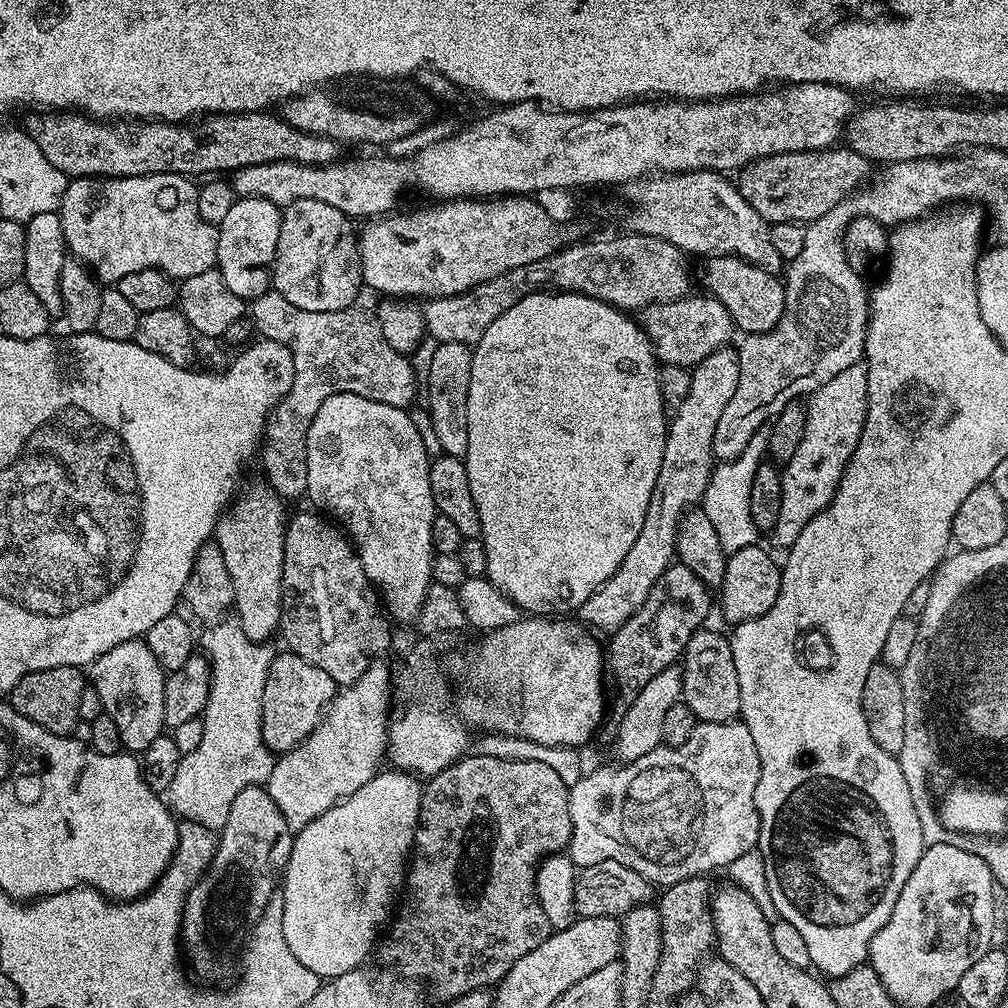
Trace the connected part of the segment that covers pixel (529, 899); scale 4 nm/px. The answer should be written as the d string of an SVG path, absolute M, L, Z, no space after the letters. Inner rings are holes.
M475 754L465 755L446 770L431 777L423 785L420 793L420 813L416 823L416 839L412 841L412 855L406 873L406 887L403 889L398 911L391 921L392 929L389 930L388 937L385 940L383 937L378 944L381 958L386 963L393 964L401 972L397 972L401 977L417 976L418 979L425 980L429 990L432 991L433 998L441 1000L441 1002L453 1000L462 994L488 990L499 984L500 979L510 970L510 966L514 966L514 962L518 962L518 958L530 954L530 950L534 950L534 946L541 944L550 934L548 919L538 902L536 893L536 866L545 856L563 853L568 847L572 837L568 789L569 787L558 778L558 774L543 762L510 761L509 758L484 757Z

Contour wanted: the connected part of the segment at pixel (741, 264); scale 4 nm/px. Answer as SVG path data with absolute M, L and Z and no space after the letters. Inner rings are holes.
M713 256L707 261L704 268L704 284L707 295L714 297L730 314L733 325L741 328L744 334L762 334L766 330L774 330L778 326L778 318L782 318L784 309L784 281L777 273L767 272L758 266L754 266L745 260L739 260L737 256Z

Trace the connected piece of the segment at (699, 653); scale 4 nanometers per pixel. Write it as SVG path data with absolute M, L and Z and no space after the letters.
M711 626L699 628L684 647L682 675L682 703L690 706L697 721L721 724L739 717L738 670L734 670L732 641L725 633L715 632Z

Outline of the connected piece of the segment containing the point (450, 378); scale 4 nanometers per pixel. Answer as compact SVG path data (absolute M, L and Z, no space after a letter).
M458 342L437 343L435 347L432 357L428 360L428 404L426 404L426 410L434 422L434 431L438 434L438 442L442 442L444 455L463 458L468 445L466 398L470 394L472 348Z

